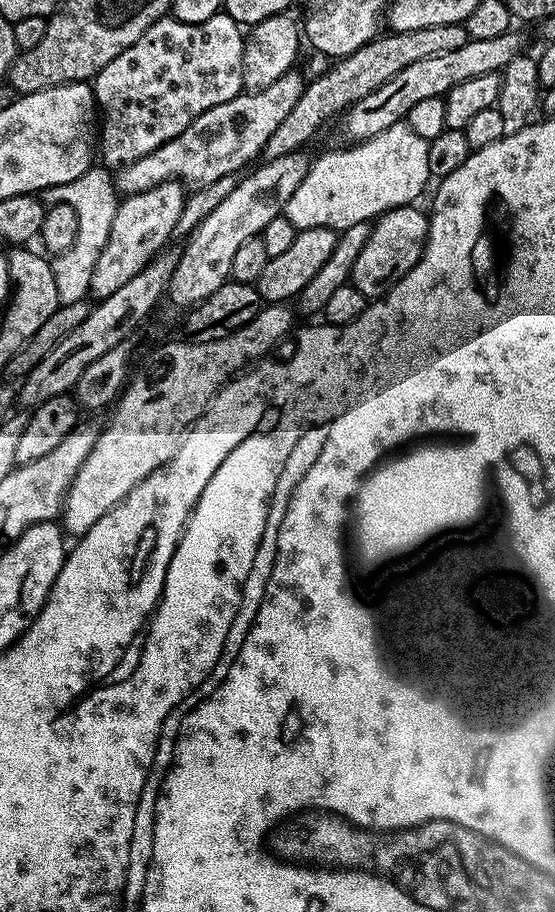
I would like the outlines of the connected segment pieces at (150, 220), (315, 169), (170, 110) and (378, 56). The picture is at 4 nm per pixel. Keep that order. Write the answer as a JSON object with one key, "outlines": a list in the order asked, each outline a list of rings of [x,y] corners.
{"outlines":[[[[167,180],[150,190],[124,196],[117,203],[110,238],[106,238],[106,246],[94,264],[94,274],[90,276],[88,291],[93,297],[96,295],[97,301],[104,300],[125,282],[130,282],[130,278],[137,276],[149,260],[167,245],[164,243],[173,237],[185,199],[185,185],[179,180]]],[[[401,122],[390,126],[390,130],[348,147],[352,148],[324,152],[316,161],[308,164],[308,172],[302,178],[298,190],[294,190],[294,198],[290,198],[290,202],[283,210],[283,215],[287,216],[289,222],[298,230],[317,226],[367,224],[375,221],[381,213],[389,212],[391,208],[411,205],[415,201],[412,199],[422,195],[424,187],[430,183],[426,166],[428,141],[418,138],[418,134],[411,132],[407,123]]],[[[221,10],[206,22],[187,24],[175,18],[156,20],[128,49],[122,50],[112,62],[107,62],[91,81],[98,109],[98,156],[103,167],[119,170],[130,162],[158,150],[166,142],[178,138],[198,114],[222,102],[230,102],[241,95],[242,54],[245,33],[241,25]]],[[[447,24],[446,26],[422,26],[422,30],[389,31],[370,41],[366,46],[354,50],[354,54],[339,57],[333,66],[313,75],[304,85],[304,93],[294,102],[294,110],[286,114],[282,126],[274,130],[274,134],[266,142],[262,156],[264,160],[273,160],[299,153],[299,148],[315,134],[316,130],[332,115],[343,113],[352,107],[366,94],[378,90],[394,74],[406,70],[421,58],[434,58],[434,54],[446,54],[450,50],[458,50],[466,46],[468,35],[463,24]]]]}

